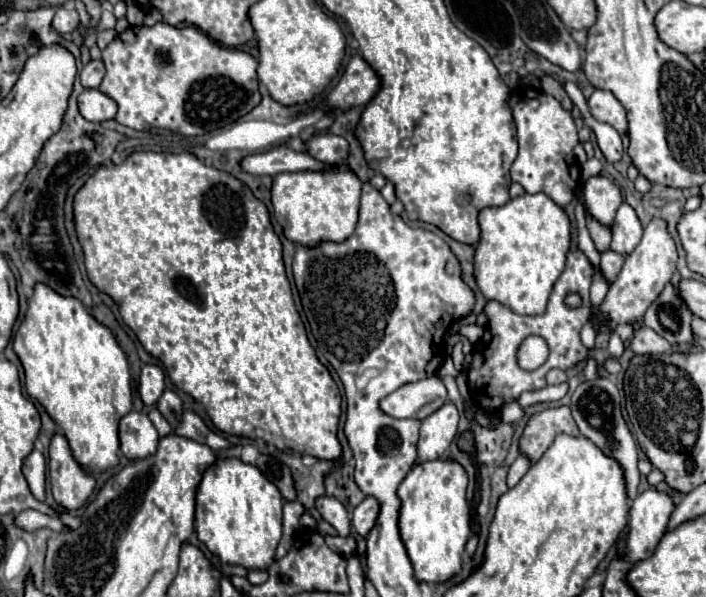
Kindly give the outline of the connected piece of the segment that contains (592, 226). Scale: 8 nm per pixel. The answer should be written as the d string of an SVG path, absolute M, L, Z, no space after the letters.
M584 211L584 217L586 217L586 227L590 231L590 237L592 237L596 249L606 251L610 247L610 227L598 223L588 211Z

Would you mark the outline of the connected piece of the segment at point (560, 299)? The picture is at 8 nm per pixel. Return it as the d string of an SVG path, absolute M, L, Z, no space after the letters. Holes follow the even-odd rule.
M578 249L578 251L568 253L566 269L562 271L560 279L556 281L544 313L540 313L540 315L518 315L498 301L488 301L484 313L488 315L490 325L486 327L486 333L482 335L480 343L474 345L474 349L472 349L474 361L472 361L470 371L468 371L468 385L472 391L472 399L480 409L484 409L488 413L500 413L498 409L502 405L514 401L522 391L544 389L546 387L546 373L550 369L554 369L554 367L568 369L568 367L576 365L578 361L586 359L588 349L580 341L580 331L592 313L590 283L592 283L592 263ZM568 291L576 291L582 295L582 305L578 309L566 309L564 295ZM528 335L544 337L548 347L550 347L550 357L546 359L546 363L542 367L538 367L536 371L530 371L530 373L522 371L516 365L516 349L524 341L524 337L528 337Z

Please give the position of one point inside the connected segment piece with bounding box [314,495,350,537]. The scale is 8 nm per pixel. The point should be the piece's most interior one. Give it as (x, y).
(331, 509)

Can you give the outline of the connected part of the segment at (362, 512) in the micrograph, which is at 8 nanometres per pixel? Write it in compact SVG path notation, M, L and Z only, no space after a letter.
M366 497L352 513L352 527L358 535L366 537L368 531L374 527L378 517L378 501L374 497Z

